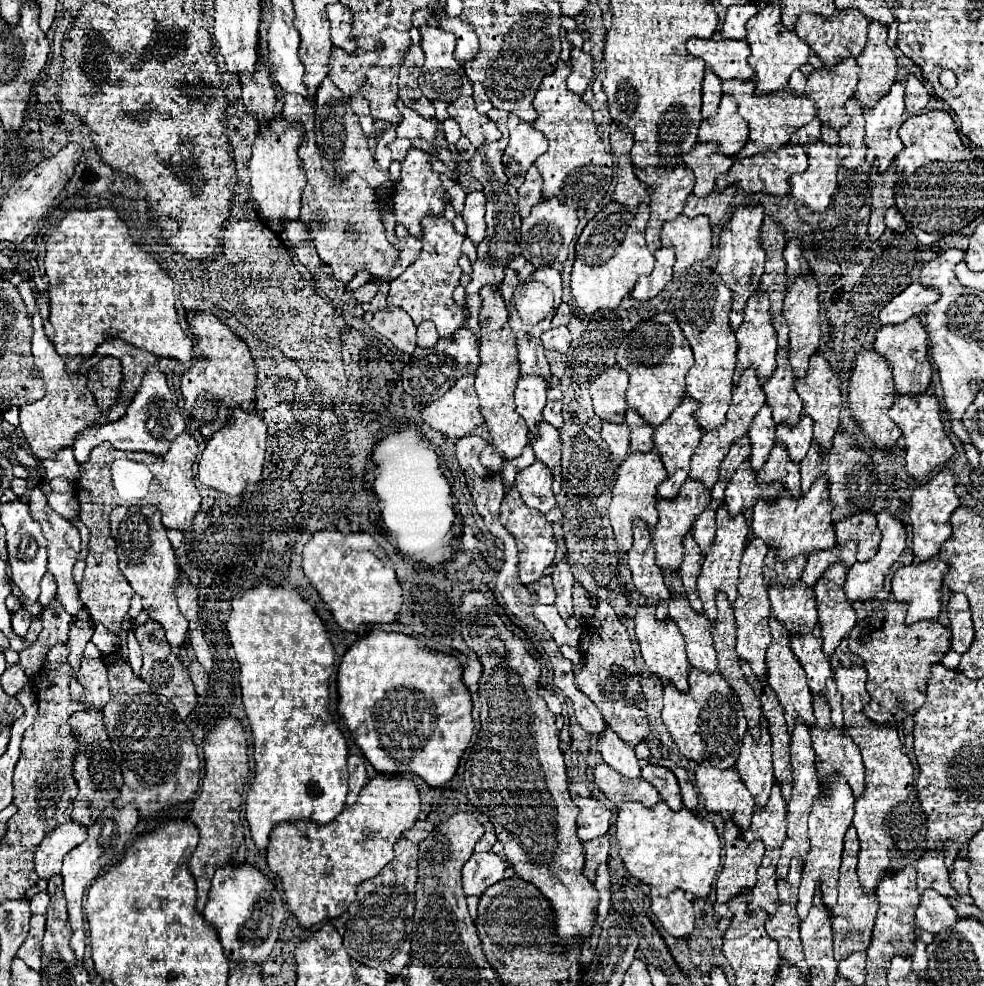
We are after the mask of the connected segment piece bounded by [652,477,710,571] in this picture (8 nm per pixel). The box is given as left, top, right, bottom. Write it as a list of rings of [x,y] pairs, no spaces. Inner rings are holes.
[[[688,477],[680,489],[680,493],[674,499],[658,499],[656,509],[658,509],[658,525],[652,531],[652,543],[656,549],[656,563],[662,569],[670,569],[670,571],[678,571],[680,563],[682,563],[682,555],[684,555],[684,547],[682,547],[682,537],[690,531],[694,519],[704,511],[704,507],[710,503],[710,489],[704,487],[700,481]]]

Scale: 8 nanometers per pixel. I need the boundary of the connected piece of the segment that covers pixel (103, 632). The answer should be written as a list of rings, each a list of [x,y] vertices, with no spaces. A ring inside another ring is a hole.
[[[102,625],[94,627],[94,635],[92,635],[92,643],[98,647],[98,651],[102,655],[112,655],[120,649],[120,641],[116,635],[112,635],[108,629],[104,629]]]

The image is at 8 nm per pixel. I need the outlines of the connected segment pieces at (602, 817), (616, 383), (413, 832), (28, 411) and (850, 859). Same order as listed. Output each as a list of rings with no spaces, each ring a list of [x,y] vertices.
[[[574,797],[576,805],[580,807],[578,815],[578,837],[580,841],[590,841],[594,837],[602,837],[608,833],[610,827],[610,809],[602,805],[598,799],[584,799],[584,797]]]
[[[616,365],[604,369],[590,385],[588,385],[588,397],[590,405],[594,407],[594,413],[600,419],[622,423],[624,413],[628,409],[626,405],[626,387],[628,387],[628,373]]]
[[[418,821],[418,823],[414,823],[414,827],[412,829],[406,829],[402,835],[406,837],[406,839],[410,839],[412,843],[420,843],[420,841],[424,841],[426,839],[426,835],[428,835],[430,831],[428,831],[428,823],[424,823],[424,821]]]
[[[38,313],[32,315],[34,323],[34,337],[32,337],[32,355],[36,361],[36,369],[40,371],[42,379],[46,381],[46,395],[30,405],[20,407],[20,429],[30,445],[30,451],[36,459],[52,459],[62,447],[70,447],[76,439],[76,433],[82,431],[88,425],[94,423],[110,423],[124,415],[128,403],[132,401],[132,395],[140,387],[140,379],[144,377],[144,367],[148,363],[156,363],[158,357],[150,351],[138,351],[138,371],[132,365],[122,367],[122,385],[120,385],[120,397],[116,405],[110,411],[100,411],[96,405],[96,399],[90,395],[86,385],[82,385],[82,375],[88,371],[88,359],[84,361],[80,373],[68,373],[64,367],[62,357],[54,351],[54,345],[48,339],[42,339],[42,319]]]
[[[850,827],[844,837],[844,853],[842,853],[840,879],[838,879],[838,903],[832,909],[832,915],[834,915],[834,925],[832,925],[834,927],[834,959],[836,961],[842,961],[856,951],[868,949],[876,911],[878,911],[878,897],[874,893],[866,893],[858,881],[858,875],[856,875],[858,849],[860,849],[860,845],[858,845],[856,829]]]

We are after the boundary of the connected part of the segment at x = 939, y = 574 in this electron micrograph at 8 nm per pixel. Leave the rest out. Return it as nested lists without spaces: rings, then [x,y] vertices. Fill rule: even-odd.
[[[932,557],[928,561],[900,567],[892,579],[892,593],[896,601],[908,601],[906,623],[922,619],[938,619],[942,609],[942,579],[948,563]]]

